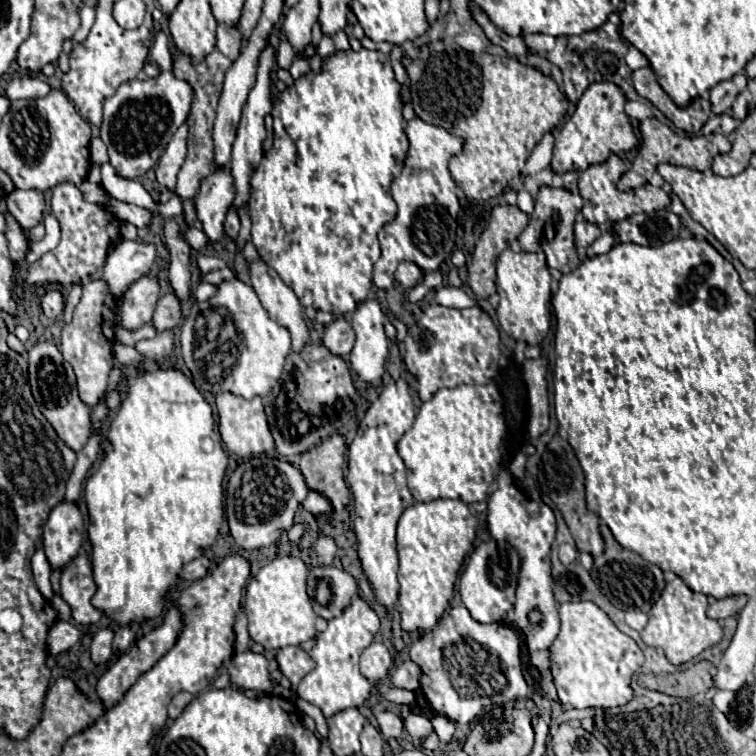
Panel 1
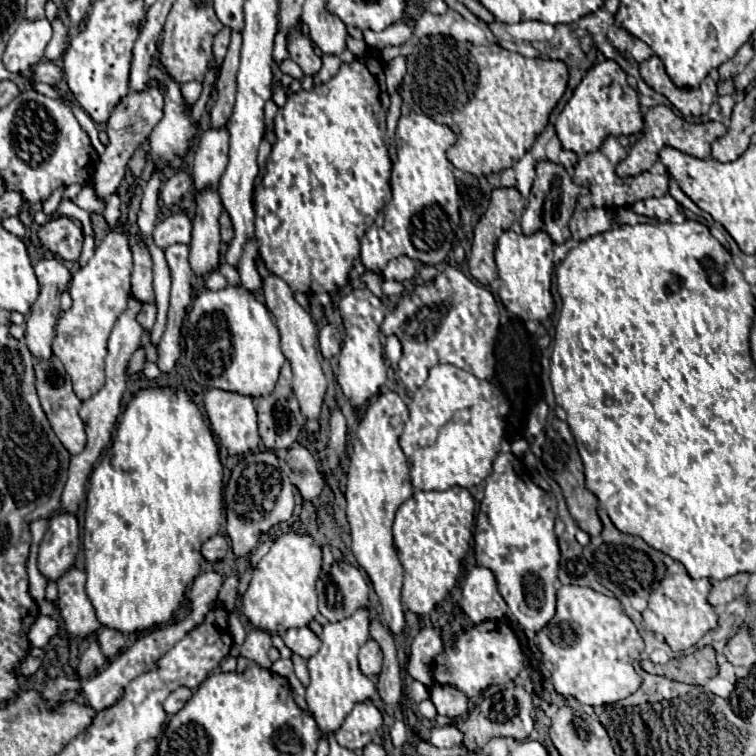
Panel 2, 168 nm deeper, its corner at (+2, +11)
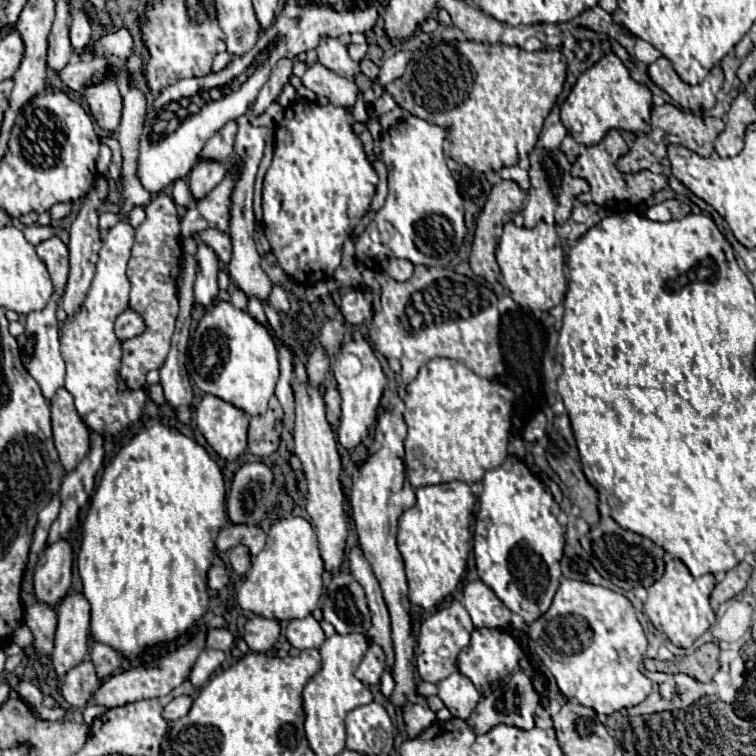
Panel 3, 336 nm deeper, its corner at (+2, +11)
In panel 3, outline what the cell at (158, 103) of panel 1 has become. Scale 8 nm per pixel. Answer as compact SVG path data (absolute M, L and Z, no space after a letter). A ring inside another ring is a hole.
M98 176L96 182L94 182L94 188L86 196L86 202L84 202L80 214L76 216L76 220L72 222L72 228L70 228L70 242L68 242L70 276L68 276L68 284L66 284L64 296L62 296L62 308L68 314L74 314L80 308L80 304L86 298L86 292L90 288L90 282L92 282L92 276L94 276L94 264L98 260L98 250L102 246L100 232L98 232L98 212L102 210L106 200L108 200L108 178L106 176Z

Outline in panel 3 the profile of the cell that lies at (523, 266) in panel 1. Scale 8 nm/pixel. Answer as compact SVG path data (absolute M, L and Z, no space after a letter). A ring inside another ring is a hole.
M512 222L504 224L504 234L496 248L496 260L504 276L502 285L505 291L522 308L546 312L548 308L554 308L562 302L566 292L564 258L562 258L562 244L554 226L540 222L538 226L528 230L528 228L516 228Z

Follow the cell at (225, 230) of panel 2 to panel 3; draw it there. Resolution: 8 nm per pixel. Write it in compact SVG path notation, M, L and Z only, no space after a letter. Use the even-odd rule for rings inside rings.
M208 228L200 234L200 240L204 244L208 244L216 256L222 260L222 262L228 262L230 260L230 254L232 254L232 240L230 240L230 234L228 232L222 232L218 228Z

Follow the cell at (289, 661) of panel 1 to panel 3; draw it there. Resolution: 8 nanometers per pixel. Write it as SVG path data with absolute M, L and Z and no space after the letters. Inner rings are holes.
M308 616L308 618L302 618L302 620L292 620L288 624L286 638L298 650L320 648L322 642L324 642L324 632L322 632L320 624L312 616Z

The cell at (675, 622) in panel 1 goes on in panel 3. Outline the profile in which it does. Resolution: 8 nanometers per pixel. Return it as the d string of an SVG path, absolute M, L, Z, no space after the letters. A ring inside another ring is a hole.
M678 558L666 562L664 576L648 588L644 614L650 618L654 628L662 628L662 632L678 648L690 648L694 640L700 638L714 624L714 610L708 604L708 596L700 592L690 570Z

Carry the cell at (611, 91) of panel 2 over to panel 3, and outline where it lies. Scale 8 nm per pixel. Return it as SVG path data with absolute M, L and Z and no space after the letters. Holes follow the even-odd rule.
M606 54L600 62L596 62L590 70L582 72L578 82L574 84L570 96L560 108L560 118L568 134L584 144L598 144L608 130L626 130L626 132L650 132L650 110L652 110L652 94L646 86L636 84L626 66L620 62L616 54Z

